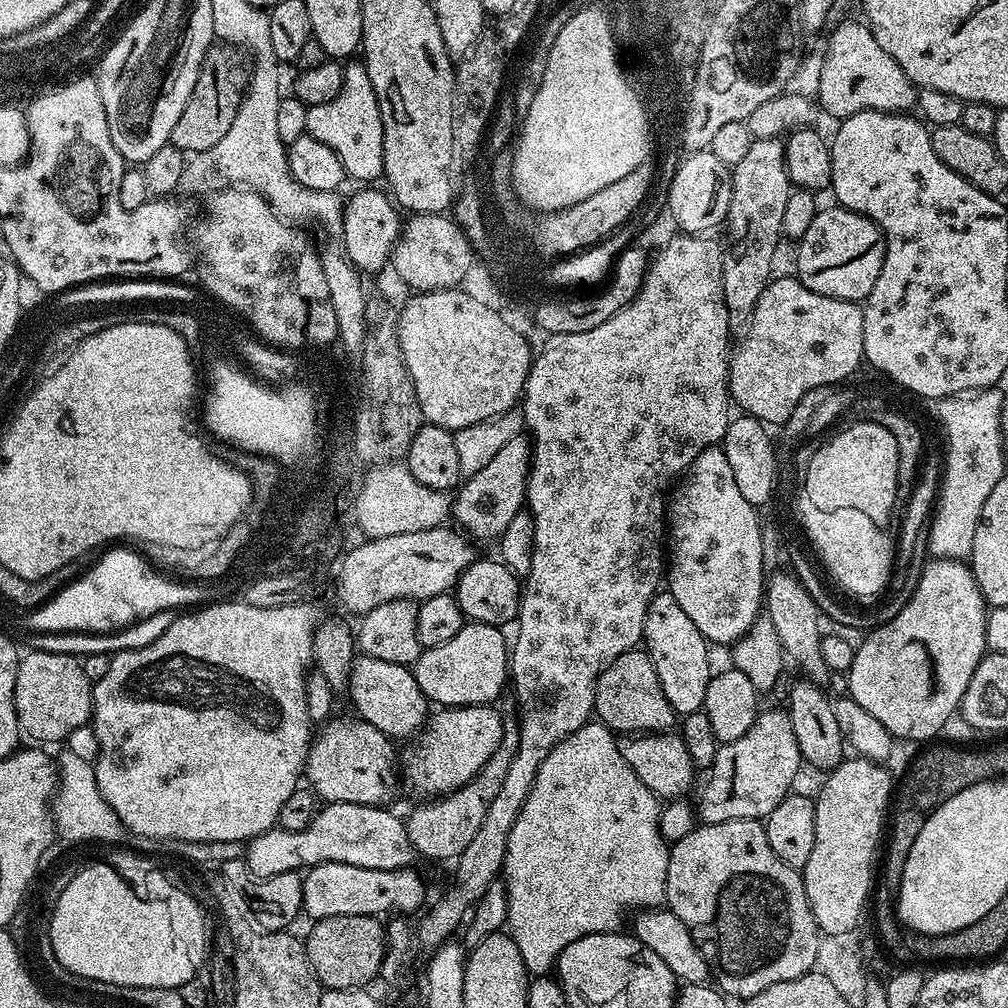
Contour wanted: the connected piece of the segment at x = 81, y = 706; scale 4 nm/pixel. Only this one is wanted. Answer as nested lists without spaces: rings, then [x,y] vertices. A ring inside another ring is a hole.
[[[30,650],[27,651],[27,655],[24,655],[17,661],[16,674],[15,674],[15,688],[14,688],[14,704],[15,704],[15,714],[18,718],[21,733],[28,739],[32,738],[33,743],[43,744],[46,742],[48,744],[52,742],[63,743],[75,729],[80,729],[87,727],[92,717],[92,681],[86,678],[83,661],[77,657],[64,653],[50,653],[48,651],[40,650]]]

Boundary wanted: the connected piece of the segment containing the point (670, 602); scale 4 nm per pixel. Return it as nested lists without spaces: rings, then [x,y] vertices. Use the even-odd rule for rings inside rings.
[[[661,590],[650,602],[646,610],[644,623],[643,647],[654,662],[654,670],[658,670],[658,682],[662,682],[662,694],[666,694],[666,702],[675,710],[677,717],[683,718],[701,711],[706,698],[706,686],[714,675],[712,660],[708,657],[709,641],[690,622],[686,610],[674,602],[671,592]]]

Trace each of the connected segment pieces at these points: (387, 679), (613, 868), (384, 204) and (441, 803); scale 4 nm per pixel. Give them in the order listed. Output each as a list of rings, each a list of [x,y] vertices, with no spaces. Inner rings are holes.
[[[357,655],[348,675],[346,696],[352,699],[359,719],[370,722],[370,726],[382,730],[382,734],[396,742],[415,737],[425,727],[430,715],[430,702],[418,686],[415,671],[407,664],[386,662],[382,658]]]
[[[589,722],[584,724],[574,734],[562,738],[550,754],[538,766],[538,774],[534,778],[534,786],[530,786],[530,794],[518,814],[514,818],[514,830],[510,830],[510,838],[506,842],[506,856],[502,869],[502,879],[504,889],[508,895],[508,922],[507,931],[517,943],[518,952],[525,963],[525,970],[529,977],[544,978],[553,971],[558,957],[570,942],[578,942],[578,938],[586,938],[590,934],[599,932],[615,932],[621,927],[624,915],[628,911],[647,910],[659,908],[666,900],[666,874],[668,873],[669,845],[666,843],[663,834],[660,832],[660,810],[661,801],[646,786],[642,786],[642,778],[630,770],[630,765],[626,763],[626,758],[622,758],[620,745],[614,739],[611,728],[599,722]]]
[[[364,186],[361,192],[356,192],[351,197],[347,197],[344,205],[344,226],[342,229],[342,239],[344,242],[344,254],[348,261],[356,267],[356,271],[361,274],[377,274],[382,271],[392,259],[392,249],[396,247],[397,240],[400,239],[402,231],[402,216],[398,211],[397,205],[390,199],[387,191],[379,192],[376,186]]]
[[[508,718],[504,722],[502,742],[490,758],[486,758],[486,766],[470,778],[462,787],[455,788],[453,792],[429,799],[428,804],[420,804],[413,810],[412,816],[416,821],[411,821],[410,828],[415,833],[412,845],[421,856],[429,856],[432,860],[455,861],[470,846],[474,834],[478,834],[482,826],[482,818],[490,810],[490,802],[494,802],[498,789],[502,787],[506,773],[510,771],[510,762],[514,760],[514,754],[518,750],[518,738],[520,737],[520,725],[515,719]]]

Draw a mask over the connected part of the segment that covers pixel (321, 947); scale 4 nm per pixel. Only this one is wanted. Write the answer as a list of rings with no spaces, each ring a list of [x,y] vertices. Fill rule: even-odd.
[[[346,914],[315,921],[304,940],[310,966],[325,989],[364,988],[380,976],[386,951],[386,928],[374,916]]]

